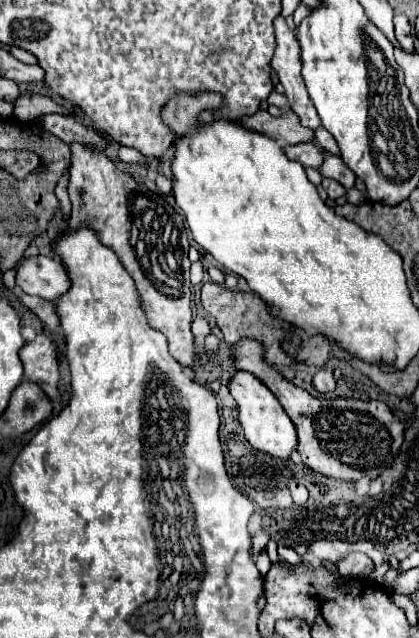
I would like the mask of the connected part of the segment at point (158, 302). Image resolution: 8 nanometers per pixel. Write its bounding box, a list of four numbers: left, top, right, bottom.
[61,143,197,367]

